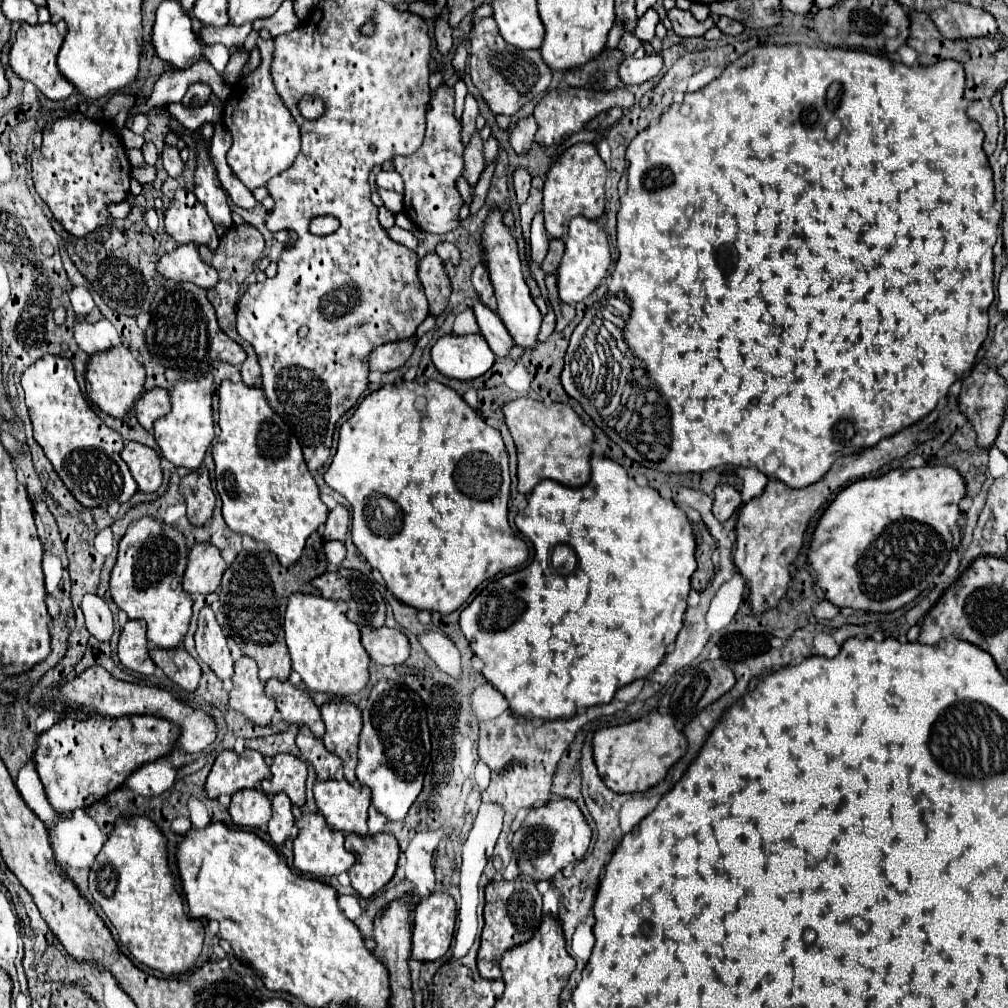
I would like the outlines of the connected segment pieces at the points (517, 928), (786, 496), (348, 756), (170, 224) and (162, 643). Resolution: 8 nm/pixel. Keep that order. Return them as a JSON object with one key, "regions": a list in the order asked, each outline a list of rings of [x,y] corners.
{"regions":[[[[523,878],[491,880],[485,888],[485,928],[481,934],[481,948],[479,948],[479,956],[477,956],[479,974],[487,980],[501,978],[497,958],[505,950],[527,942],[539,928],[541,918],[543,918],[541,894],[535,886],[535,882],[523,880]]],[[[907,428],[895,436],[883,438],[877,446],[861,450],[859,454],[847,454],[843,458],[837,458],[831,470],[815,484],[807,488],[789,488],[787,484],[779,480],[769,480],[767,488],[761,496],[753,498],[741,508],[739,520],[737,520],[737,550],[735,550],[735,566],[743,574],[745,586],[749,588],[749,604],[753,614],[763,614],[779,604],[779,600],[787,594],[791,586],[791,572],[789,566],[795,566],[797,556],[805,542],[805,532],[809,528],[809,522],[813,516],[823,508],[823,504],[829,500],[831,494],[837,490],[871,476],[881,466],[889,464],[895,458],[903,458],[907,452],[915,448],[915,444],[931,438],[929,432],[913,434],[915,428]]],[[[339,700],[339,702],[327,702],[321,706],[321,716],[325,722],[325,736],[323,736],[323,744],[331,754],[337,754],[343,760],[343,772],[345,772],[345,780],[349,784],[357,784],[355,778],[355,768],[357,768],[357,744],[359,744],[359,734],[361,734],[361,710],[357,706],[353,706],[351,702]]],[[[179,188],[165,210],[165,230],[177,244],[205,244],[209,250],[219,246],[219,236],[203,204],[193,192]]],[[[153,518],[131,522],[119,544],[117,564],[111,570],[111,598],[129,618],[147,622],[147,638],[157,648],[177,648],[187,634],[193,600],[181,588],[185,564],[187,546],[183,534],[171,526],[161,526]]]]}

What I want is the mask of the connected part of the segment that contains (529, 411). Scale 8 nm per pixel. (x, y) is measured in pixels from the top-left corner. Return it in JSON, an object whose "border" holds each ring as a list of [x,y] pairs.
{"border":[[[517,398],[503,406],[505,422],[517,446],[519,456],[519,492],[531,490],[545,478],[551,478],[569,488],[581,488],[591,478],[591,446],[595,442],[593,430],[581,422],[569,404],[545,406],[531,398]]]}

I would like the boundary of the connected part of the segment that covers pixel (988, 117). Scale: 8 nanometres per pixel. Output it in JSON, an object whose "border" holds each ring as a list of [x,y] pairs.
{"border":[[[975,100],[975,102],[969,102],[969,104],[967,104],[967,116],[981,124],[981,128],[983,128],[983,132],[985,132],[983,150],[991,156],[993,150],[995,150],[997,134],[999,134],[995,110],[993,110],[989,104],[985,104],[985,102],[981,102],[981,100]]]}

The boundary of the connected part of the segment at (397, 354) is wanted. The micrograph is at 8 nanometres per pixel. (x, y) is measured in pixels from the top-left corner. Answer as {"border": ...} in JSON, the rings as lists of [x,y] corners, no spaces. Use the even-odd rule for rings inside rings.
{"border":[[[415,338],[411,340],[401,340],[395,344],[383,344],[375,348],[369,354],[369,370],[379,370],[379,372],[391,372],[401,368],[407,358],[411,356],[415,346]]]}

